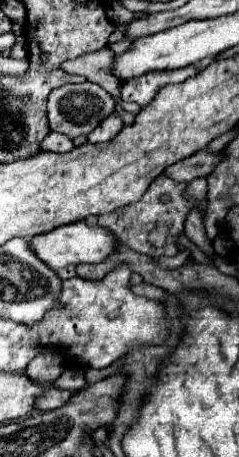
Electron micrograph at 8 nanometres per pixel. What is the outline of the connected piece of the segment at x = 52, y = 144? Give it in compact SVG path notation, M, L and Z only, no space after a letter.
M58 132L48 134L44 138L44 142L40 142L40 150L50 150L50 152L68 152L72 148L74 148L72 140L64 134L58 134Z

